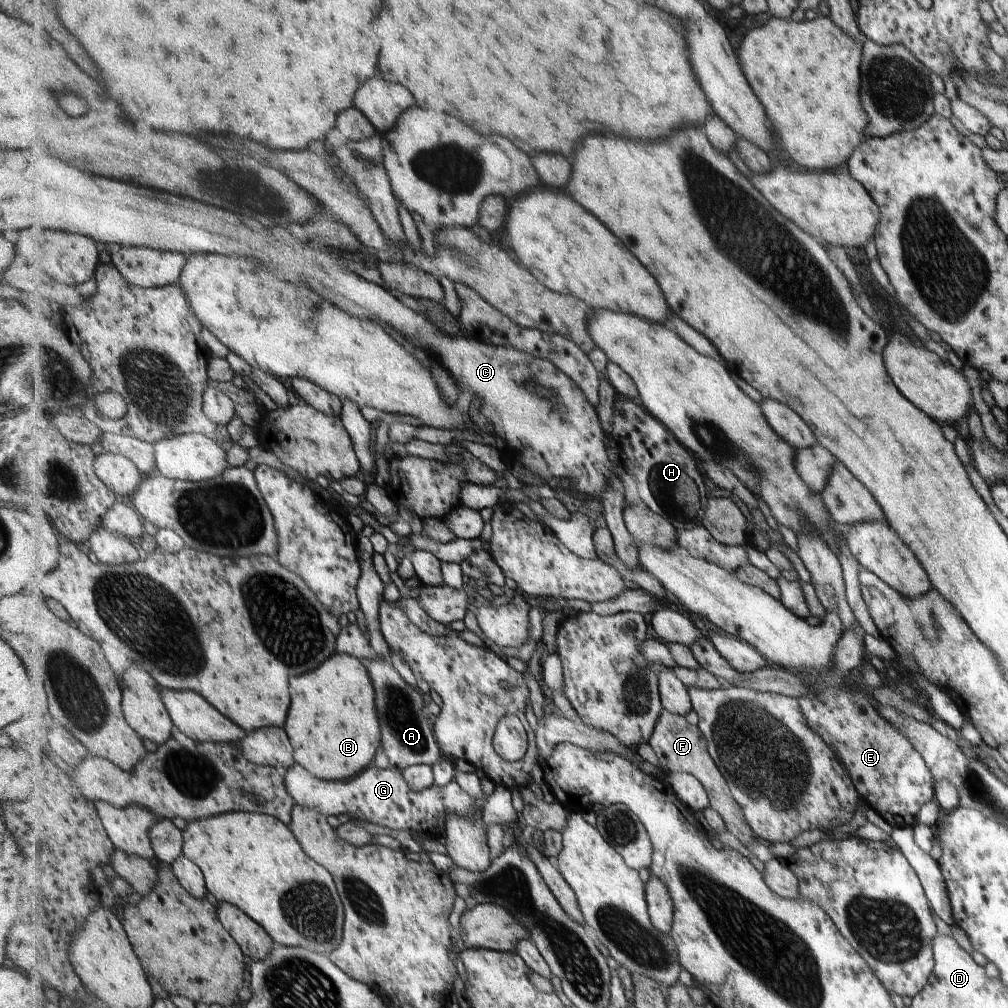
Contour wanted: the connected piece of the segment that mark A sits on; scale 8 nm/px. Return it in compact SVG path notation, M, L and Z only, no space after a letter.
M379 657L363 660L371 670L371 678L375 678L375 686L379 686L379 718L383 718L383 748L390 758L391 765L401 770L411 765L434 765L443 757L442 748L434 732L434 719L425 716L423 708L428 699L417 688L407 684L389 661Z

